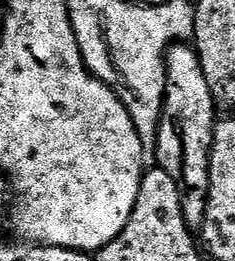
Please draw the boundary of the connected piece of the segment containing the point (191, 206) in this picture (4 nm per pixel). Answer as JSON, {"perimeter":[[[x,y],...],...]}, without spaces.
{"perimeter":[[[177,43],[166,54],[168,82],[164,92],[164,111],[160,115],[160,130],[156,136],[156,155],[159,168],[166,170],[180,187],[182,215],[189,229],[204,228],[210,175],[208,160],[212,154],[212,133],[216,129],[218,110],[210,95],[210,83],[202,75],[202,63],[195,48]]]}

